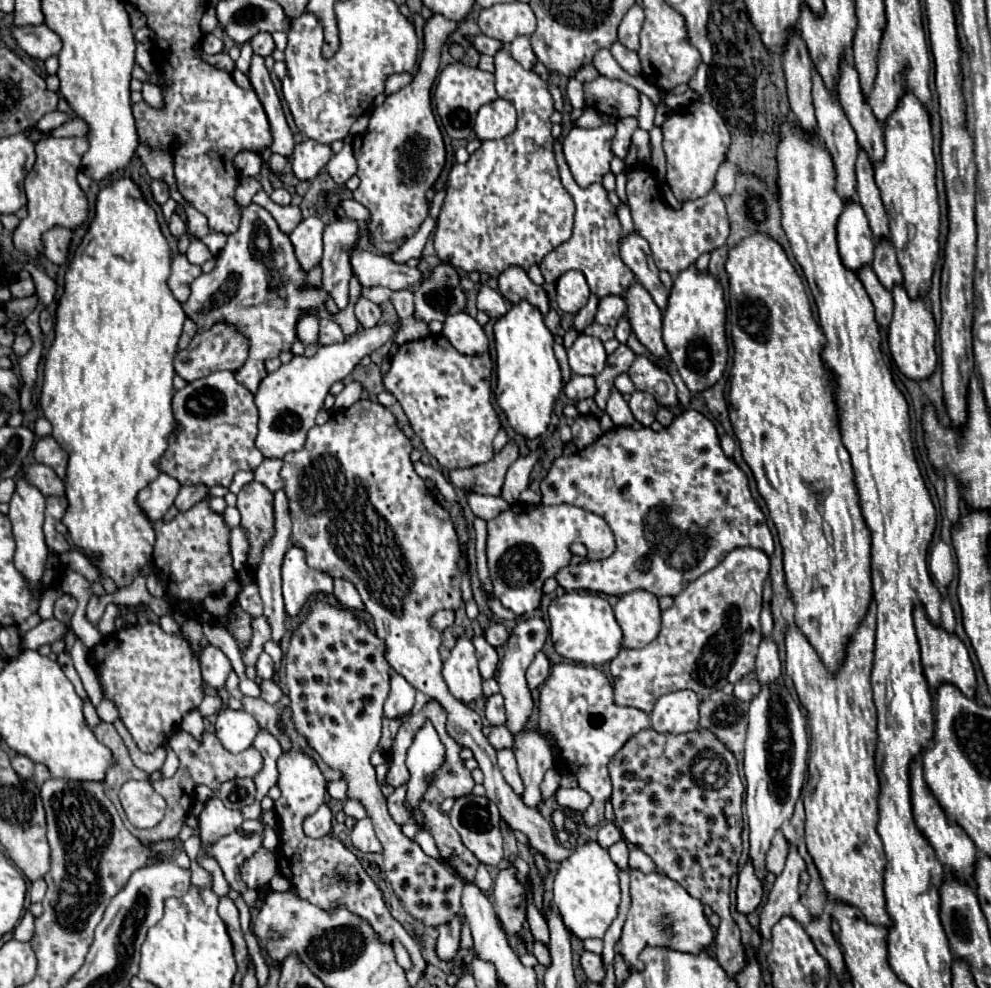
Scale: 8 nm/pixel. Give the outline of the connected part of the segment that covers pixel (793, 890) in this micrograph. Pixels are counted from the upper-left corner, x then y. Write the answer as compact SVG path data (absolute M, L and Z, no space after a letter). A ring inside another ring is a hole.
M790 847L788 853L788 861L784 871L776 877L764 905L760 911L760 935L764 941L770 941L770 931L772 927L784 917L790 915L790 905L798 901L798 883L800 883L800 873L802 873L804 861L798 855L798 851L794 847Z

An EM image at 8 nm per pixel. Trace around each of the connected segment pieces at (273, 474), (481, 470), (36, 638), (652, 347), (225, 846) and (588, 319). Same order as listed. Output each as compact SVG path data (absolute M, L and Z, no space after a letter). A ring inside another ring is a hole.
M264 459L262 465L254 469L254 479L274 493L284 487L284 481L280 479L280 467L282 459Z
M508 443L494 459L482 465L474 465L468 469L454 469L450 471L450 481L456 487L462 487L470 493L478 495L496 495L500 493L502 479L508 471L508 467L518 459L518 447L514 443Z
M48 619L48 621L42 621L40 625L36 625L34 629L26 631L22 635L20 647L22 649L38 649L42 645L54 643L56 639L60 639L64 635L66 635L66 625L56 621L56 619Z
M638 283L626 291L628 299L628 317L632 331L638 341L658 359L670 361L666 345L662 343L662 311L654 303L652 295Z
M244 821L242 827L244 831L254 831L252 837L242 837L238 831L218 839L216 843L202 843L202 855L212 857L218 861L218 865L222 867L222 873L226 877L226 881L230 883L232 889L236 889L248 907L258 907L264 901L264 893L260 891L248 891L244 887L244 883L240 881L238 875L238 865L242 865L242 861L246 857L250 857L260 845L262 845L262 823L260 821Z
M592 293L592 295L590 295L590 299L588 299L588 303L578 311L578 315L576 315L576 319L574 319L574 327L578 329L578 333L582 333L582 329L594 321L598 301L600 301L600 299Z

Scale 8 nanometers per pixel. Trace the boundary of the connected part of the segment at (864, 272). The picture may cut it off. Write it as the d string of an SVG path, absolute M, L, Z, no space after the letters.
M864 265L858 269L858 277L866 289L866 293L870 295L872 299L872 305L876 309L876 321L878 325L882 327L888 327L890 319L892 319L892 309L894 309L894 301L892 301L892 295L890 291L878 281L876 273L872 271L870 265Z

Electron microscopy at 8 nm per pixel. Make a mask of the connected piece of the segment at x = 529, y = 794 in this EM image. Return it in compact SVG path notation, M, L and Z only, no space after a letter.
M526 729L514 739L514 755L518 761L518 773L524 781L522 801L530 809L538 809L542 805L540 783L548 767L554 765L554 757L550 753L544 737L532 729Z

